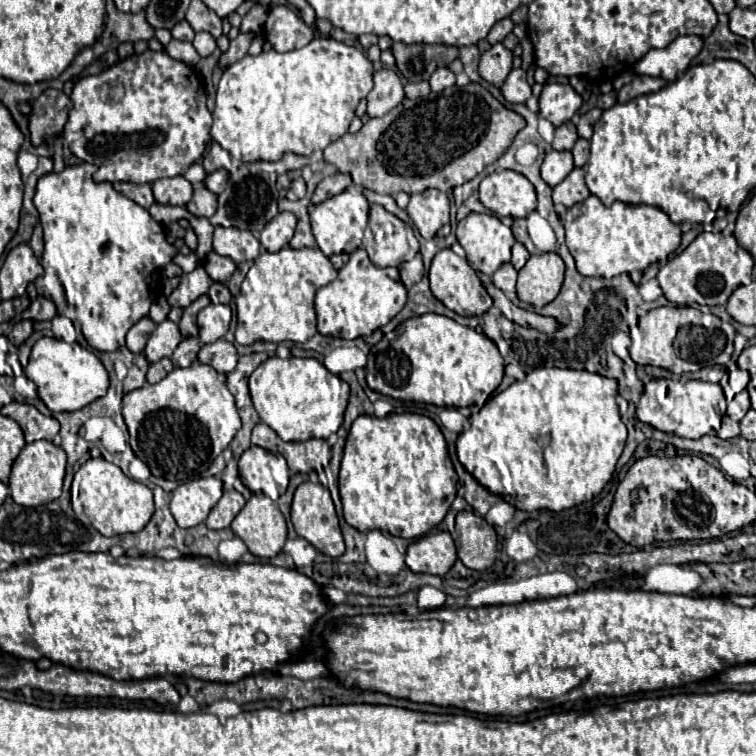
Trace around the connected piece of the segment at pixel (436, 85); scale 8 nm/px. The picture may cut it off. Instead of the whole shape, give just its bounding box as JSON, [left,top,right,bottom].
[430,68,454,92]

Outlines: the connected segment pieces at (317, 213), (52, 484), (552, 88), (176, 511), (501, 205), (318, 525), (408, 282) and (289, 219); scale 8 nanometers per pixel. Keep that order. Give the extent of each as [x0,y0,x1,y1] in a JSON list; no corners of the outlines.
[[310,188,370,256],[10,440,66,506],[540,84,582,126],[170,478,222,528],[480,170,536,218],[292,482,344,558],[400,254,424,288],[260,212,296,252]]

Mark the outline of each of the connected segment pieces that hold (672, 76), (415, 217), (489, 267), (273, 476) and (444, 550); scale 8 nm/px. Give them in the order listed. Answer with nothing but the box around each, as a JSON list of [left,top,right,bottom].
[[636,36,702,82],[406,188,450,240],[456,214,516,276],[238,446,290,500],[406,532,456,576]]

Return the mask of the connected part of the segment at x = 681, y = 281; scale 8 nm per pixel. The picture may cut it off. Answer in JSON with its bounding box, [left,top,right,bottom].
[658,208,754,306]

